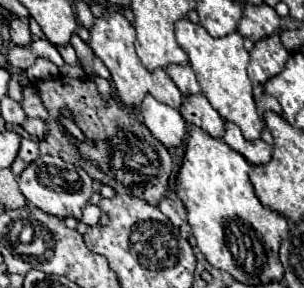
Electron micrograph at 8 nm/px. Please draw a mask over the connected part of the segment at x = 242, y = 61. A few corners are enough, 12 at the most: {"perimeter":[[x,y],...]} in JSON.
{"perimeter":[[176,22],[202,94],[246,140],[264,130],[242,36]]}

